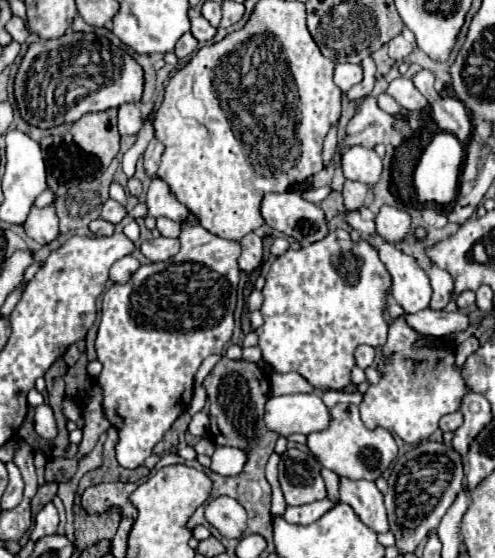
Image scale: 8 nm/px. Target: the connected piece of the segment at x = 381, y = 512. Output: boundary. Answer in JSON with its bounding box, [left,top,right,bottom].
[341,478,389,534]

